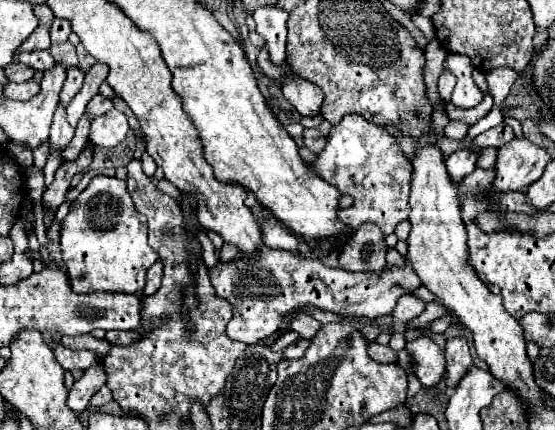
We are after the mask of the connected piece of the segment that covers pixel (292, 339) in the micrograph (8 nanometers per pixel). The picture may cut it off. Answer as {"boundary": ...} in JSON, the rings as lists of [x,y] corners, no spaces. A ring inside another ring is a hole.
{"boundary":[[[287,331],[287,333],[283,333],[283,335],[279,337],[279,341],[277,341],[275,345],[271,345],[271,349],[273,349],[273,351],[283,351],[285,347],[297,343],[299,339],[301,339],[301,337],[299,337],[295,331]]]}

